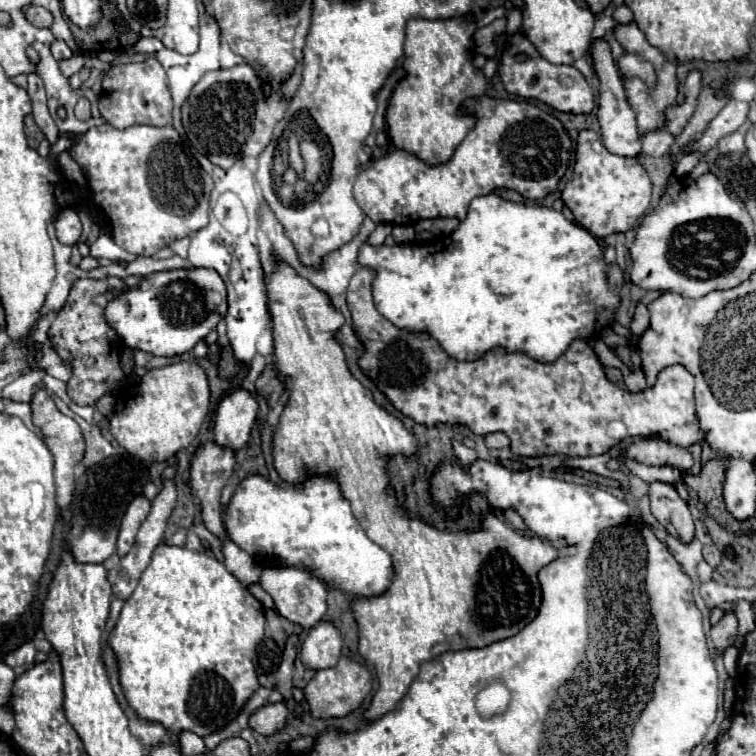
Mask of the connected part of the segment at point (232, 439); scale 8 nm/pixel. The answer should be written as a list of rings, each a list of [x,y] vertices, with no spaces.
[[[237,388],[227,394],[215,418],[215,442],[219,446],[229,446],[233,450],[241,450],[251,434],[251,428],[257,422],[259,402],[245,388]]]

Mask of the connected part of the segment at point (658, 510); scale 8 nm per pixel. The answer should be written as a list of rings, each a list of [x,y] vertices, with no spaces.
[[[651,482],[649,500],[653,516],[667,528],[669,534],[681,538],[683,542],[689,542],[693,538],[695,532],[693,518],[687,502],[679,496],[675,484]]]

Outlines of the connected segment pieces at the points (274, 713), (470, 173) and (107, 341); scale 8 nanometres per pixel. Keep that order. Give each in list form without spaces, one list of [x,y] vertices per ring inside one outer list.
[[[283,702],[265,704],[249,718],[249,728],[259,732],[259,734],[273,734],[285,726],[287,714],[289,712],[287,712],[287,706]]]
[[[491,96],[465,102],[463,110],[473,110],[477,114],[477,124],[465,136],[465,140],[457,146],[453,158],[447,164],[429,168],[421,160],[417,160],[413,154],[407,154],[403,150],[393,150],[385,154],[381,160],[371,162],[357,176],[355,186],[353,186],[353,196],[357,204],[363,208],[363,212],[375,224],[387,222],[387,224],[405,226],[405,224],[413,224],[425,218],[459,218],[463,222],[471,200],[475,196],[491,194],[497,188],[515,190],[527,200],[543,200],[547,194],[551,194],[557,188],[559,180],[567,172],[573,144],[571,144],[567,130],[553,114],[543,112],[537,106],[531,106],[527,102],[503,100],[503,98],[491,98]]]
[[[119,278],[77,280],[69,292],[65,306],[59,310],[59,314],[51,324],[49,340],[59,358],[71,368],[67,394],[76,404],[93,405],[103,394],[111,392],[115,382],[127,380],[119,366],[123,342],[105,318],[107,304],[115,300],[115,296],[121,296],[123,292],[125,292],[125,282]]]

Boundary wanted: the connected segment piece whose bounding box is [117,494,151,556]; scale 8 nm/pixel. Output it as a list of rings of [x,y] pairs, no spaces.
[[[143,494],[135,496],[133,502],[129,504],[129,508],[123,516],[123,522],[121,522],[121,530],[119,530],[119,542],[117,542],[119,556],[125,556],[131,550],[131,546],[135,544],[137,530],[139,530],[141,522],[145,520],[145,516],[149,514],[149,510],[151,510],[151,502]]]

